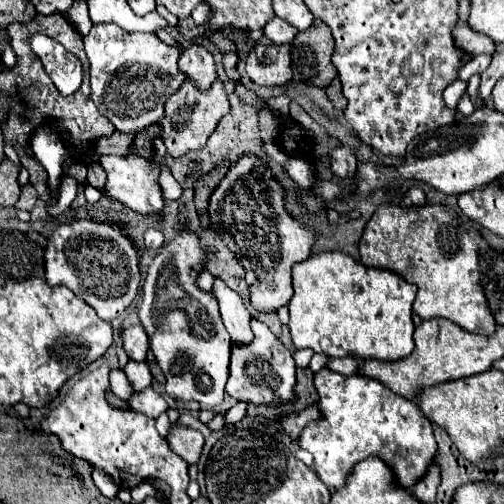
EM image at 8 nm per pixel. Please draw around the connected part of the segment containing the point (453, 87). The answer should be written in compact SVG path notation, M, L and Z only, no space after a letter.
M456 80L456 82L448 84L448 86L446 86L446 90L442 92L444 104L446 104L448 108L456 108L456 104L458 104L460 96L464 94L464 90L466 90L466 82L460 82L460 80Z

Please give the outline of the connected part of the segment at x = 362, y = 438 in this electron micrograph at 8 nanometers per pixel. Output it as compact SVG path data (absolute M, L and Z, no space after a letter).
M322 368L314 376L314 386L318 392L320 418L304 426L298 436L298 446L314 456L314 472L328 488L342 488L350 476L356 462L378 456L390 468L394 468L396 484L404 490L422 478L434 462L438 444L432 432L430 420L420 412L420 408L388 390L382 382L374 378L364 378L360 374L342 376L328 368Z

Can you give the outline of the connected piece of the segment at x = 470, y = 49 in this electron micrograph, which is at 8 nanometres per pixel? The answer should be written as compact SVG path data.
M460 22L453 30L453 34L456 34L456 45L463 51L472 54L473 56L478 54L490 54L495 51L495 44L492 39L474 32L467 22Z

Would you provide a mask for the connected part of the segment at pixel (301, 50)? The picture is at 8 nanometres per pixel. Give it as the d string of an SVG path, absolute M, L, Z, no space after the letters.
M314 20L308 30L296 34L290 42L294 82L314 84L320 88L330 86L336 78L336 68L332 64L334 40L330 28L322 20Z

